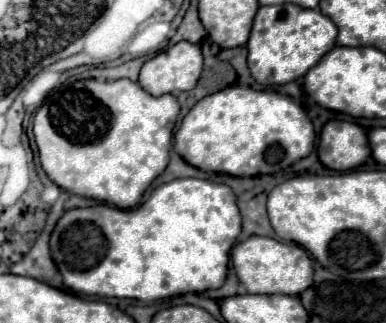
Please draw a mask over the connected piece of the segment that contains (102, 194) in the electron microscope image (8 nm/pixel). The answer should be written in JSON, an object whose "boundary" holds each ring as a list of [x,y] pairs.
{"boundary":[[[128,78],[98,82],[76,80],[52,90],[34,116],[34,138],[40,152],[40,164],[54,184],[78,196],[94,198],[116,208],[134,208],[140,204],[146,188],[164,172],[170,160],[172,130],[178,120],[178,100],[172,94],[152,98],[138,82]]]}

